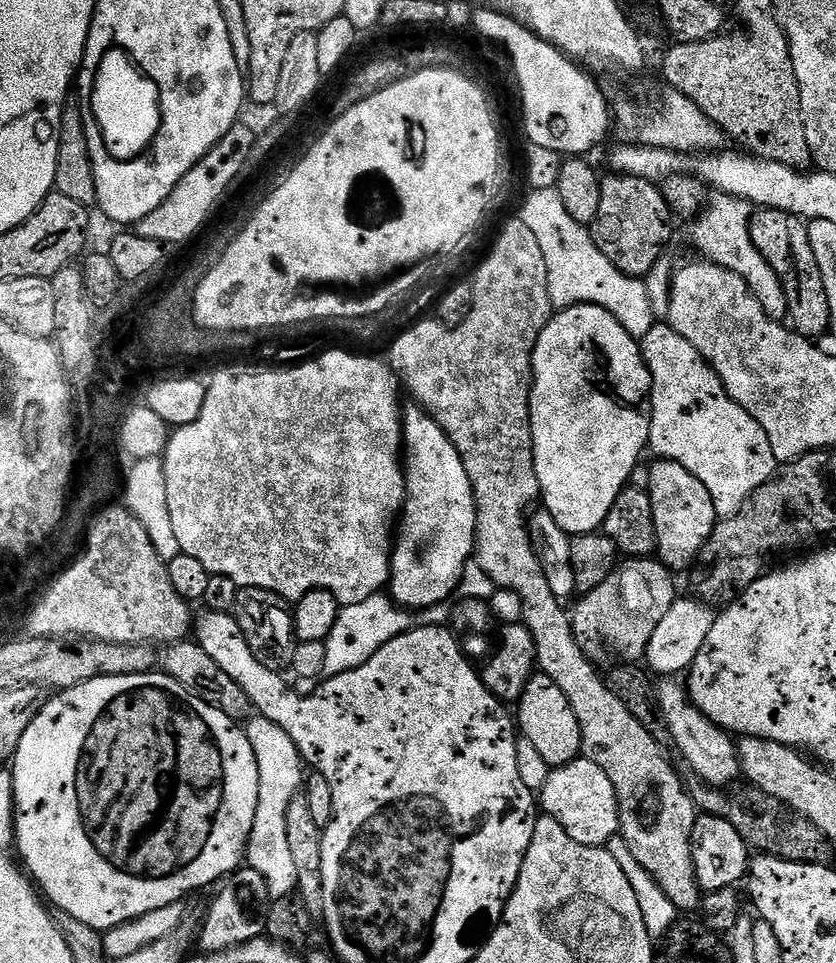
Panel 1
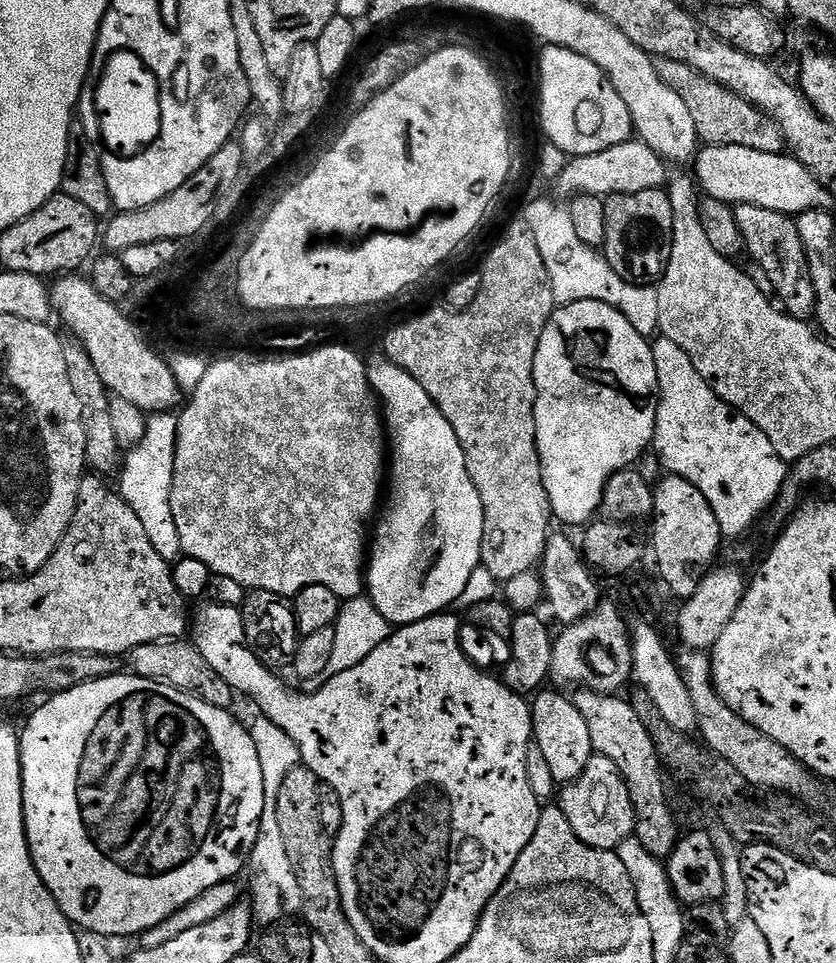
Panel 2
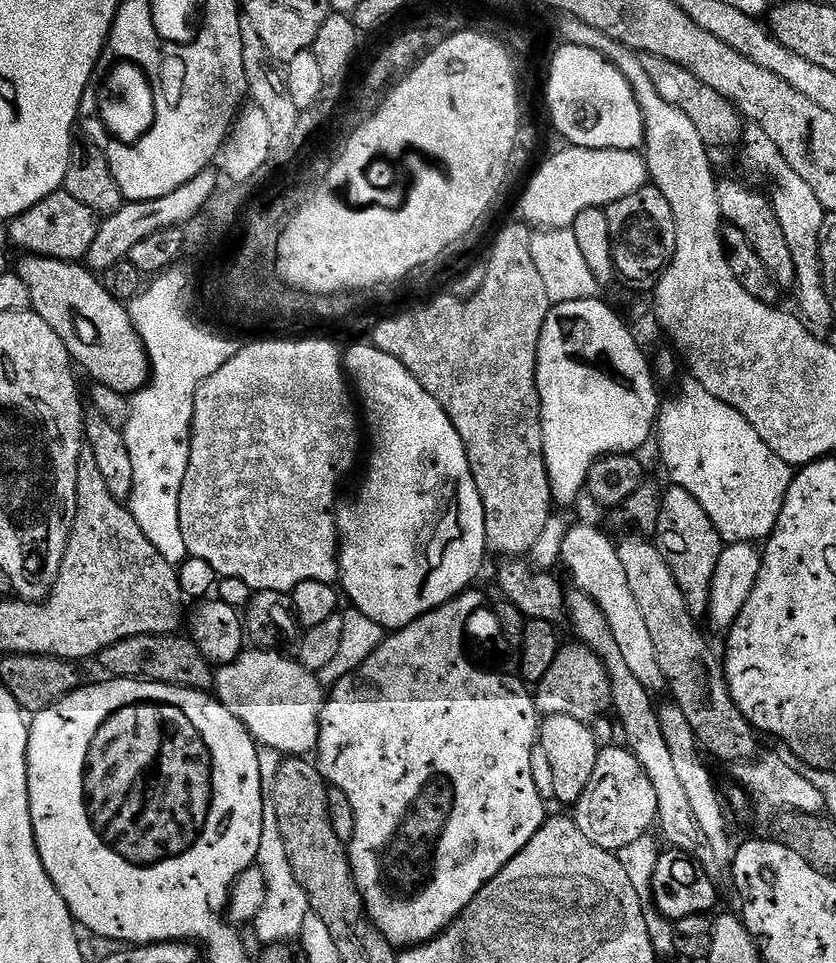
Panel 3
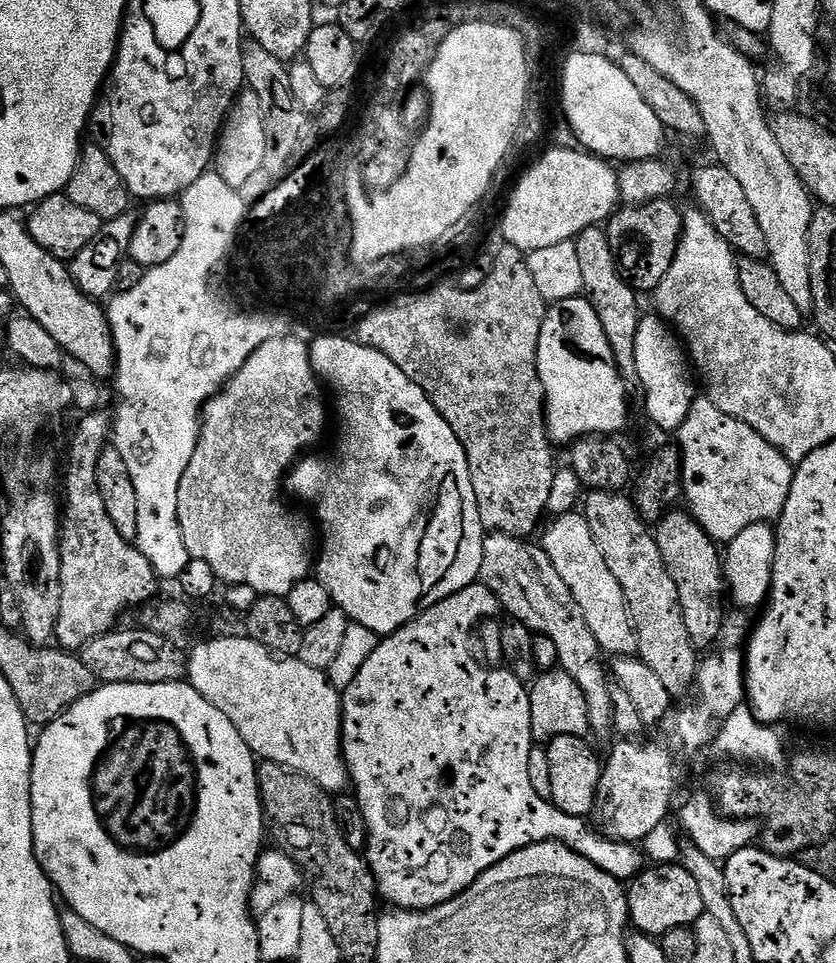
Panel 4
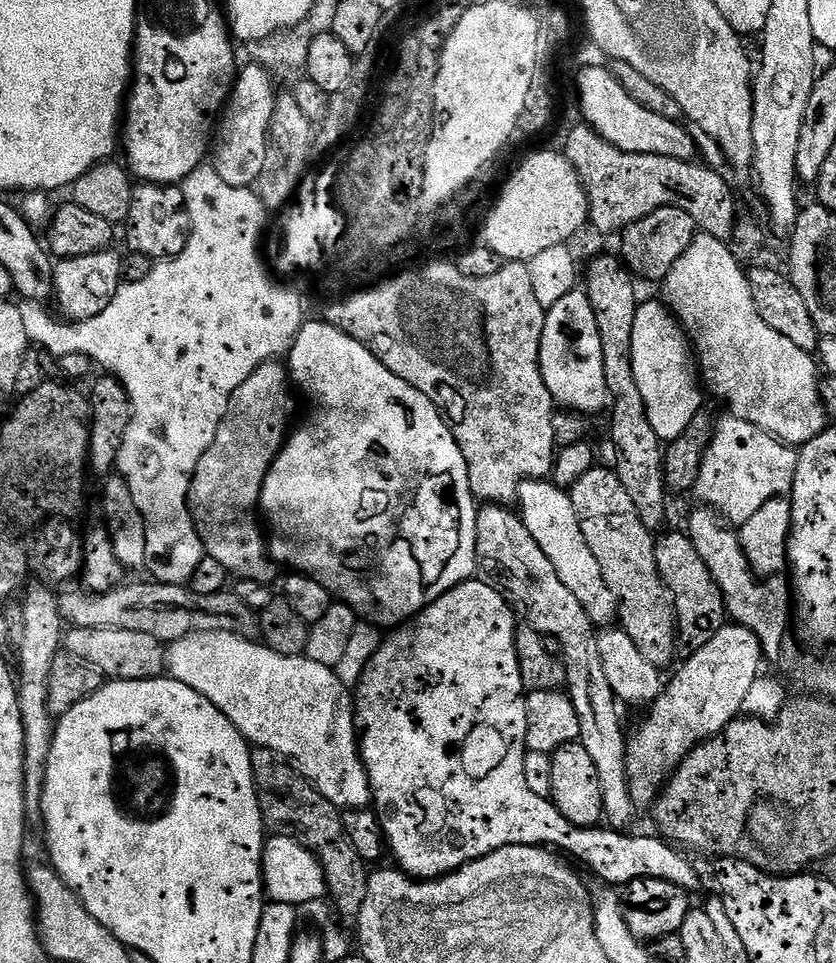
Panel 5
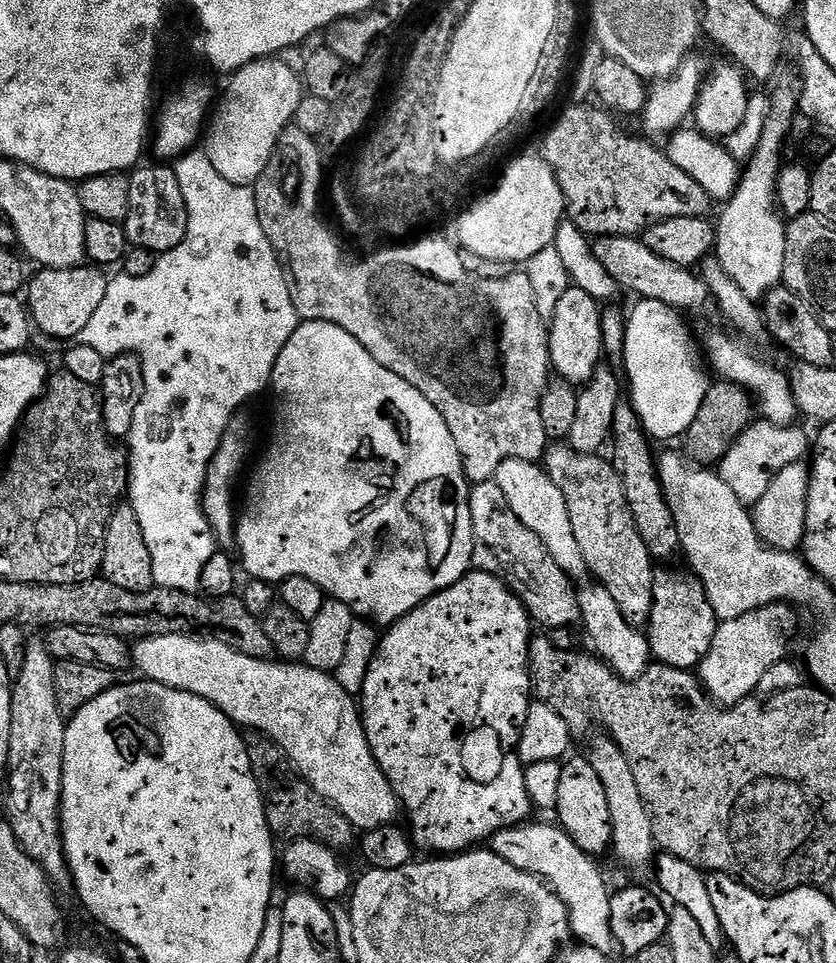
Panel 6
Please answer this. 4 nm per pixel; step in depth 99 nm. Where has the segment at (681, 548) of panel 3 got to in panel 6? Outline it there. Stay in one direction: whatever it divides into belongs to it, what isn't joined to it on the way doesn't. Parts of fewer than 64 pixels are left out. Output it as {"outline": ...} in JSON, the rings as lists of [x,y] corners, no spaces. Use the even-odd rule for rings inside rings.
{"outline":[[[660,566],[654,571],[654,602],[652,614],[646,625],[651,659],[655,663],[665,664],[671,668],[696,670],[706,658],[706,654],[710,654],[710,646],[714,642],[714,634],[718,627],[714,606],[710,606],[710,598],[706,598],[706,590],[702,582],[692,575],[691,571],[679,572],[676,568],[668,567],[672,566]]]}

